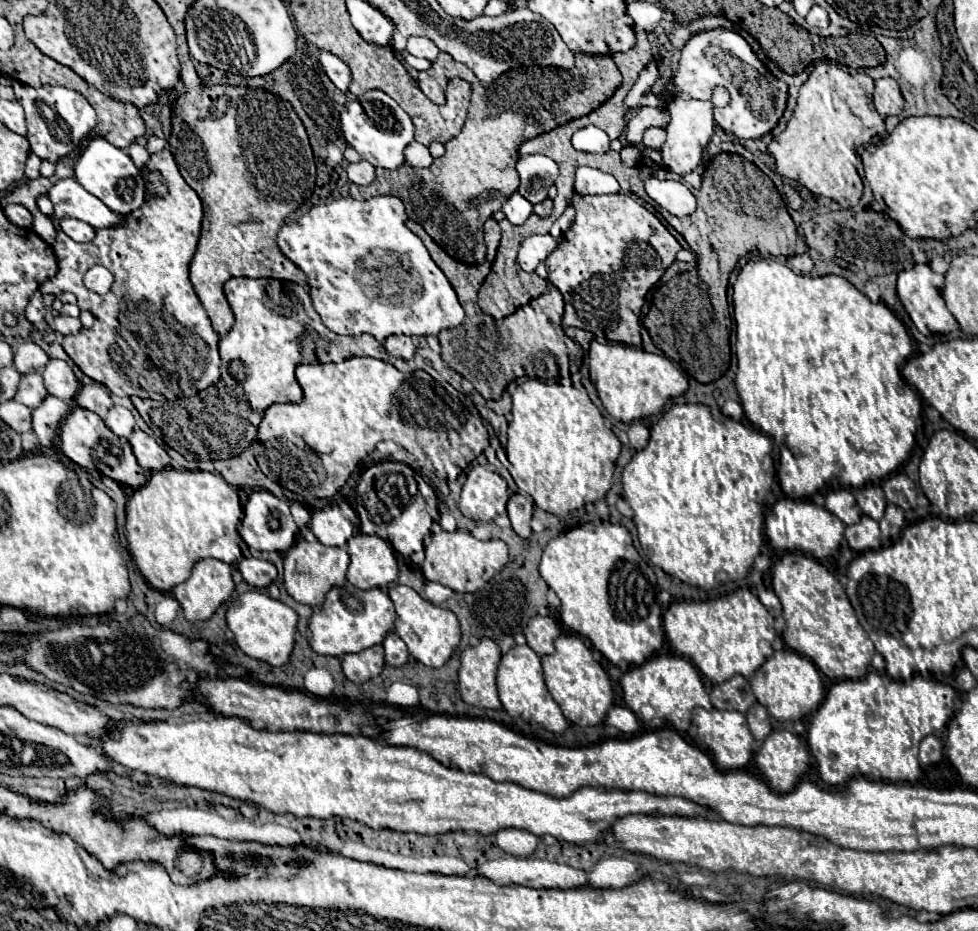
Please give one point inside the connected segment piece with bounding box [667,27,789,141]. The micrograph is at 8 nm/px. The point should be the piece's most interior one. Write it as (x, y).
(720, 58)

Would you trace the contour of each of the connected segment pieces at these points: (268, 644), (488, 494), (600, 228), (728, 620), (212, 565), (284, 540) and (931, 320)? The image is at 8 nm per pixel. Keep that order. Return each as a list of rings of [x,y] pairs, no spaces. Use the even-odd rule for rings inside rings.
[[[247,591],[231,601],[227,609],[227,625],[235,635],[235,643],[245,655],[265,661],[273,667],[281,667],[289,661],[293,637],[297,631],[297,613],[285,603],[271,599],[267,593],[261,591]]]
[[[473,463],[461,491],[459,509],[477,523],[489,523],[505,513],[509,487],[505,479],[479,463]]]
[[[575,191],[569,199],[569,205],[575,209],[575,221],[563,233],[557,249],[545,259],[549,281],[559,287],[565,299],[563,325],[579,327],[583,331],[591,331],[593,335],[597,335],[599,327],[609,341],[641,347],[641,309],[645,305],[645,295],[663,277],[667,267],[673,265],[677,253],[683,249],[681,243],[671,235],[671,231],[655,213],[651,213],[639,199],[635,199],[633,193],[581,195]],[[575,297],[579,297],[579,303],[583,301],[587,307],[575,307]]]
[[[749,589],[715,601],[675,601],[663,615],[663,627],[671,647],[695,663],[711,683],[723,683],[733,675],[751,677],[773,655],[773,617]]]
[[[201,559],[191,577],[173,589],[187,621],[207,621],[217,607],[225,603],[235,585],[231,581],[231,567],[219,559]]]
[[[257,491],[249,497],[247,505],[245,505],[245,517],[241,521],[241,537],[243,541],[257,551],[287,551],[297,537],[297,525],[293,521],[293,515],[289,511],[289,503],[285,499],[275,497],[269,491]]]
[[[915,265],[909,271],[899,273],[897,279],[897,297],[903,303],[905,311],[909,313],[911,321],[915,323],[915,327],[923,333],[923,335],[947,335],[951,331],[955,331],[959,325],[955,321],[955,317],[947,311],[941,289],[943,289],[943,275],[937,275],[931,271],[929,265]]]

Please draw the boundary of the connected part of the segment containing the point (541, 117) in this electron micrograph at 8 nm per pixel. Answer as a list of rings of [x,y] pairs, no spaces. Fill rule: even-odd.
[[[441,53],[429,71],[419,71],[419,89],[429,99],[435,99],[435,95],[443,93],[447,79],[455,75],[471,83],[473,97],[465,127],[445,143],[445,155],[435,159],[427,169],[409,165],[395,171],[377,169],[373,187],[379,195],[401,197],[407,215],[417,221],[447,255],[461,263],[481,265],[487,253],[483,223],[493,211],[501,209],[503,201],[519,187],[515,169],[519,147],[541,133],[597,109],[621,85],[621,73],[609,55],[575,53],[575,67],[569,71],[551,65],[517,67],[499,75],[493,83],[483,85],[465,63],[457,63],[447,53]]]

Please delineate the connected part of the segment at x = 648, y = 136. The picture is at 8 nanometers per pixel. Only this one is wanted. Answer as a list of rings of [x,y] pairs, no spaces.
[[[651,127],[651,129],[647,129],[645,135],[643,135],[643,143],[645,143],[647,147],[655,147],[655,149],[659,149],[661,143],[665,143],[665,129],[659,129],[659,127]]]

